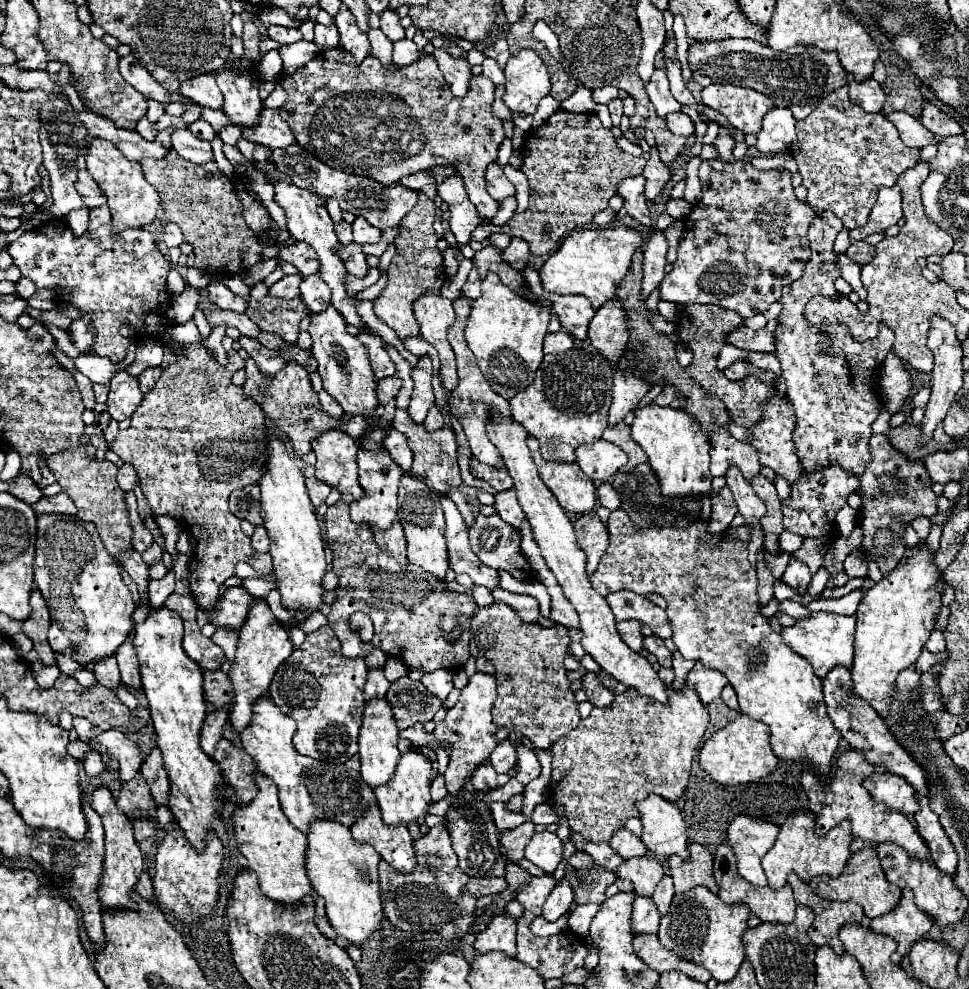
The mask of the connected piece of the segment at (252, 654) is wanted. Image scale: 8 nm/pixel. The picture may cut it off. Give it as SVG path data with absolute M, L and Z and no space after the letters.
M254 599L248 621L240 629L240 641L236 649L236 659L232 663L232 669L228 673L232 685L234 685L234 699L232 699L232 713L230 713L230 727L234 733L242 733L254 715L254 705L258 699L268 695L270 681L276 673L276 669L290 657L292 643L288 637L288 631L284 625L278 623L278 619L272 615L268 603L264 599Z

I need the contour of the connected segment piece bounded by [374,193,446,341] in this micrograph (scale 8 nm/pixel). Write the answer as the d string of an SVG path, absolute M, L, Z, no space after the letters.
M420 193L418 203L410 211L410 215L406 215L406 219L402 219L400 223L400 235L396 239L396 255L386 271L388 285L382 291L382 295L374 301L374 313L388 327L392 327L402 341L406 341L408 337L420 335L420 327L416 323L412 303L422 295L440 295L440 285L446 281L442 253L436 247L438 235L432 227L434 215L436 215L436 207L432 199Z

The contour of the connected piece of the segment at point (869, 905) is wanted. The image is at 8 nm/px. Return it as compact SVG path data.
M866 847L866 849L862 849L860 853L854 853L854 855L848 859L848 865L846 865L844 873L842 873L838 879L830 879L830 877L812 879L812 881L810 881L810 889L812 889L816 895L820 895L820 897L824 897L824 899L830 899L830 901L850 901L850 899L852 899L852 901L860 903L862 909L864 909L864 915L866 915L868 919L882 917L882 915L890 913L890 911L898 905L898 901L900 901L900 897L902 897L902 893L900 893L898 887L888 885L888 881L886 881L886 877L884 877L884 871L882 871L882 867L880 867L878 853L876 853L876 849L872 849L872 847Z

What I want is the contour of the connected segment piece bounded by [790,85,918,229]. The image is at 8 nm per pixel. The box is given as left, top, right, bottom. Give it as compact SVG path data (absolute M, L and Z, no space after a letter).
M840 87L822 99L810 117L796 121L796 141L790 153L808 189L808 203L832 211L846 229L866 223L880 187L896 185L896 179L916 165L918 149L902 143L894 123L882 113L866 113L848 99L848 87Z

